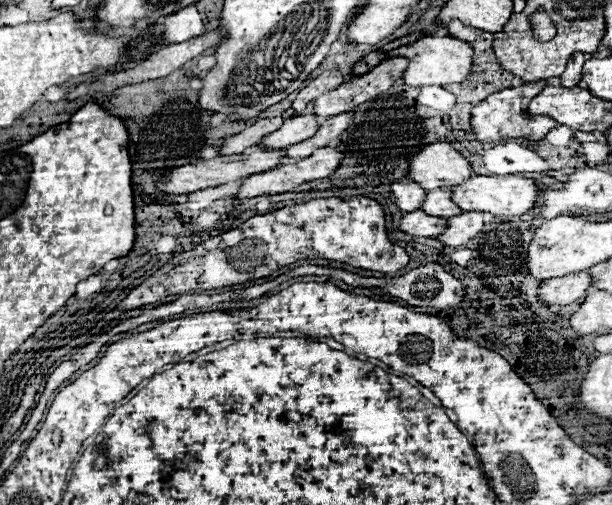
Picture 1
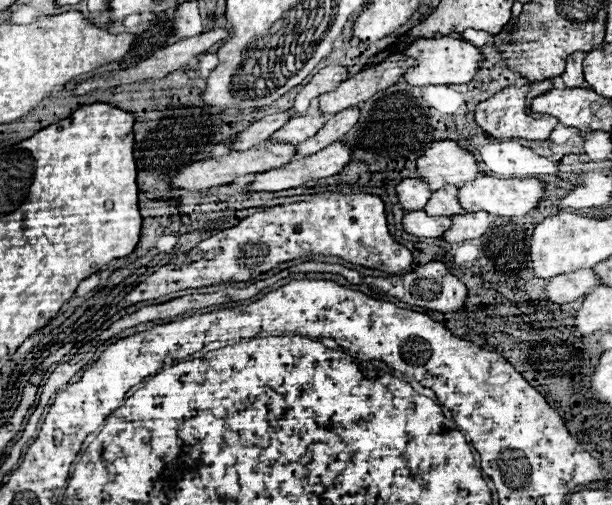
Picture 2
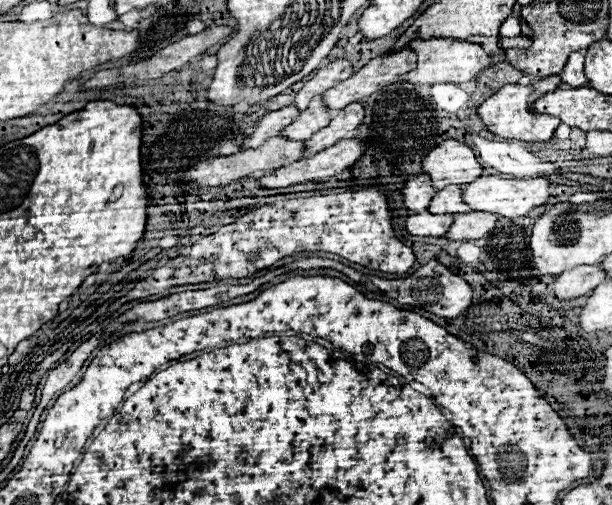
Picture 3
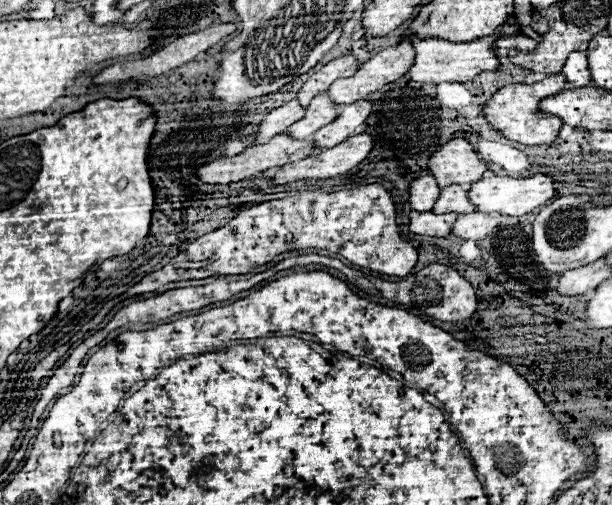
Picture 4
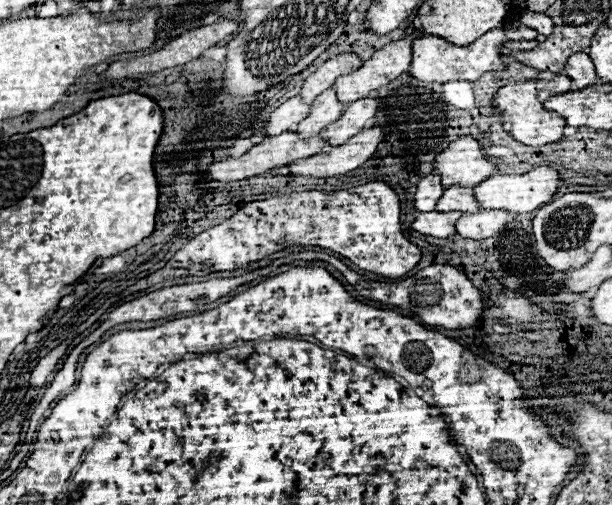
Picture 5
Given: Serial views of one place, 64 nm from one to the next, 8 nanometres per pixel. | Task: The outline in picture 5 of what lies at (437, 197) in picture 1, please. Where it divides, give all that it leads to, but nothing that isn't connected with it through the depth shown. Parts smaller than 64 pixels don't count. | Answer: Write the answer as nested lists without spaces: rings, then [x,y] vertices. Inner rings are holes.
[[[448,186],[436,204],[438,212],[478,212],[482,210],[480,202],[474,198],[474,188],[462,188],[462,186]]]

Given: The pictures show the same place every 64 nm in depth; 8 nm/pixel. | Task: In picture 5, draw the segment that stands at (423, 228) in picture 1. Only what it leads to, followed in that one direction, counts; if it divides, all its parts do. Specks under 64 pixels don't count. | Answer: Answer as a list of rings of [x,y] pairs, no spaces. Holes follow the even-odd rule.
[[[418,212],[412,228],[420,234],[434,236],[434,238],[450,238],[456,234],[456,220],[462,212]]]

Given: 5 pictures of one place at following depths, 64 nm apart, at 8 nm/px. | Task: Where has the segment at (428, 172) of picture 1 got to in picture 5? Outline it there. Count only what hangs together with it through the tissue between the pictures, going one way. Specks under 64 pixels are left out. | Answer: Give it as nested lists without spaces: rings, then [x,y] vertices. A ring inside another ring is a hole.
[[[462,136],[436,156],[436,170],[444,186],[478,186],[496,174],[496,164],[482,154],[482,144],[472,136]]]

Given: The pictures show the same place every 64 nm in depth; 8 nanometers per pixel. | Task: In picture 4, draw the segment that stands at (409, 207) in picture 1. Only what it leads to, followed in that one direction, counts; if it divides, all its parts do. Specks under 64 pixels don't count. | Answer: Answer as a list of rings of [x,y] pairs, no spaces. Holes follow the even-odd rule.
[[[434,176],[416,178],[410,186],[410,206],[416,212],[430,212],[438,196],[440,196],[440,188]]]

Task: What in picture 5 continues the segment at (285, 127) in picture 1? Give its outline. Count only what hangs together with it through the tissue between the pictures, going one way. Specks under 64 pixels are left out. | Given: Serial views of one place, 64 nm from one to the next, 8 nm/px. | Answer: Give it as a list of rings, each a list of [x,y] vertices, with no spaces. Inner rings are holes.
[[[324,90],[314,102],[312,102],[312,110],[308,114],[308,118],[304,118],[304,122],[298,124],[296,132],[300,134],[300,138],[310,138],[320,134],[328,124],[336,122],[340,116],[344,114],[344,104],[338,100],[336,92]]]

